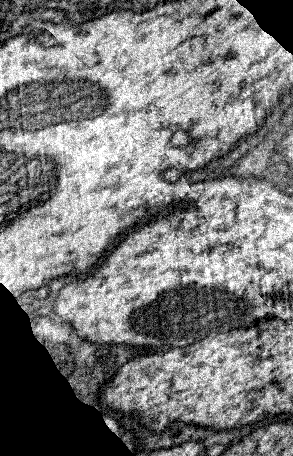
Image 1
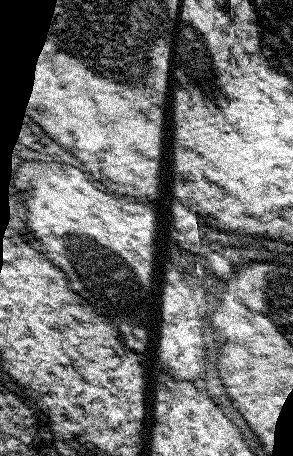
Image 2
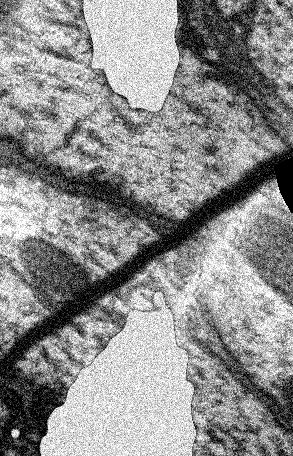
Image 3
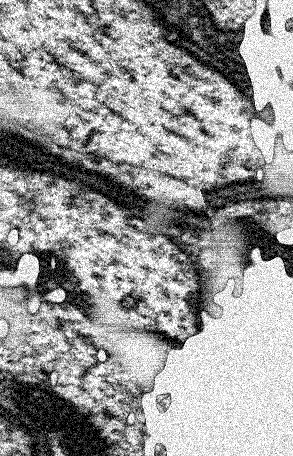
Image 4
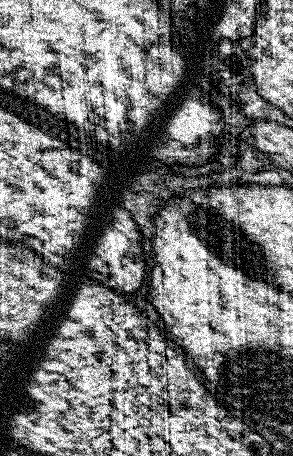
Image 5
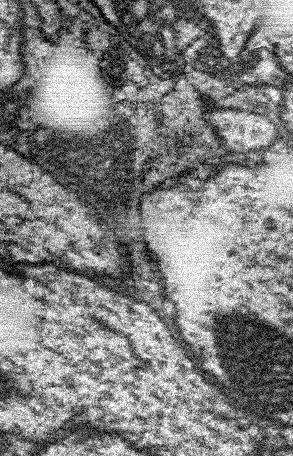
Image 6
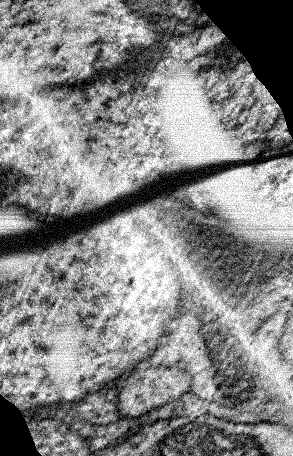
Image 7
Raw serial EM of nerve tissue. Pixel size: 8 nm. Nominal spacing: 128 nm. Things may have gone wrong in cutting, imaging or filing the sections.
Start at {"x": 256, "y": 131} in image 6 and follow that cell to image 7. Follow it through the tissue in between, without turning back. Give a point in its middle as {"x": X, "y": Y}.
{"x": 135, "y": 396}

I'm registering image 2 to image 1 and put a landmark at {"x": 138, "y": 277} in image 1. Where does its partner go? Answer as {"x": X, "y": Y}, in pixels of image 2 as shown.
{"x": 129, "y": 238}

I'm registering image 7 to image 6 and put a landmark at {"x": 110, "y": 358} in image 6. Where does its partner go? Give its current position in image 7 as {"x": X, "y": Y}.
{"x": 91, "y": 150}

